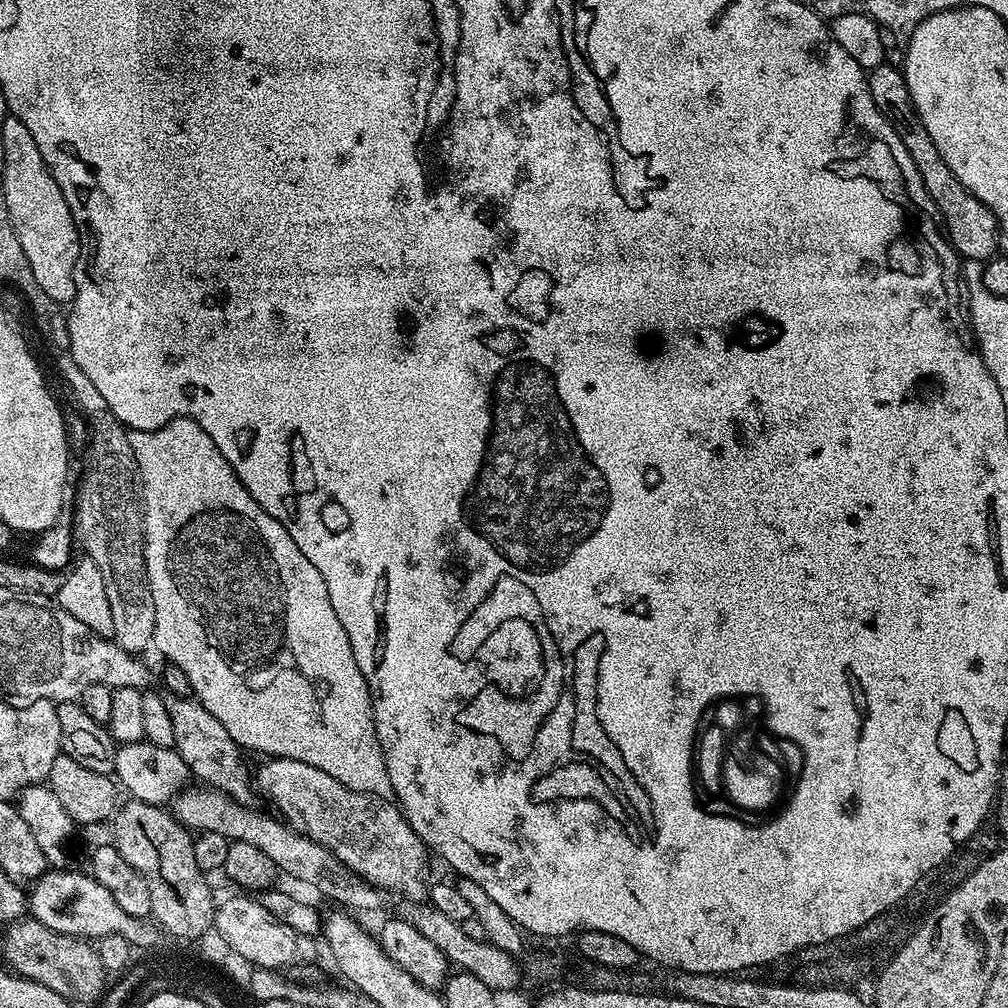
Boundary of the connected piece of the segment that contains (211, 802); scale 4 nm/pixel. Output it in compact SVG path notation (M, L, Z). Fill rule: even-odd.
M207 786L189 787L180 793L174 801L174 815L179 824L191 830L193 833L213 831L222 834L229 842L250 842L250 846L258 846L270 857L270 862L281 873L293 876L304 884L309 884L316 892L321 892L328 900L333 900L333 905L353 913L372 912L380 908L386 900L385 893L374 887L366 878L362 878L346 866L346 862L340 862L326 846L314 842L310 837L295 832L289 824L275 815L267 816L264 812L255 812L255 807L240 804L234 798L230 798L217 788Z

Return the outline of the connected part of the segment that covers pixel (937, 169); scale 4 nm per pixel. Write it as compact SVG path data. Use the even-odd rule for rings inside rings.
M890 63L877 64L867 73L870 86L870 98L874 98L874 106L888 119L890 126L902 138L902 146L906 146L906 154L914 158L914 166L918 166L918 174L934 202L943 231L952 245L956 255L968 260L987 262L997 255L1002 239L1002 229L994 218L994 214L958 178L954 178L954 170L946 166L942 154L938 154L938 146L934 146L934 138L926 134L926 126L922 126L920 116L912 105L910 90L906 86L903 71Z

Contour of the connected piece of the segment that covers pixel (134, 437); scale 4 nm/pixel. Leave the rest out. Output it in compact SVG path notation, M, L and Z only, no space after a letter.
M180 416L153 432L129 431L130 446L134 446L134 458L140 471L142 489L142 507L144 509L144 561L150 594L154 598L154 634L152 644L165 657L167 663L177 664L186 670L186 678L190 678L192 696L199 700L222 726L226 726L226 734L234 738L241 749L249 753L261 752L261 757L294 758L294 762L307 762L310 766L318 766L318 770L326 770L330 778L338 778L342 786L355 792L365 792L371 796L392 796L390 774L386 774L386 762L378 742L376 718L372 714L372 696L368 692L368 684L364 680L362 670L358 670L358 662L354 662L354 650L350 646L350 638L346 638L346 630L342 630L342 622L338 622L338 614L334 614L334 606L330 606L330 594L326 590L326 582L322 582L322 574L314 567L314 562L298 550L294 538L240 484L238 474L232 471L230 462L214 446L214 438L198 426L198 422Z

